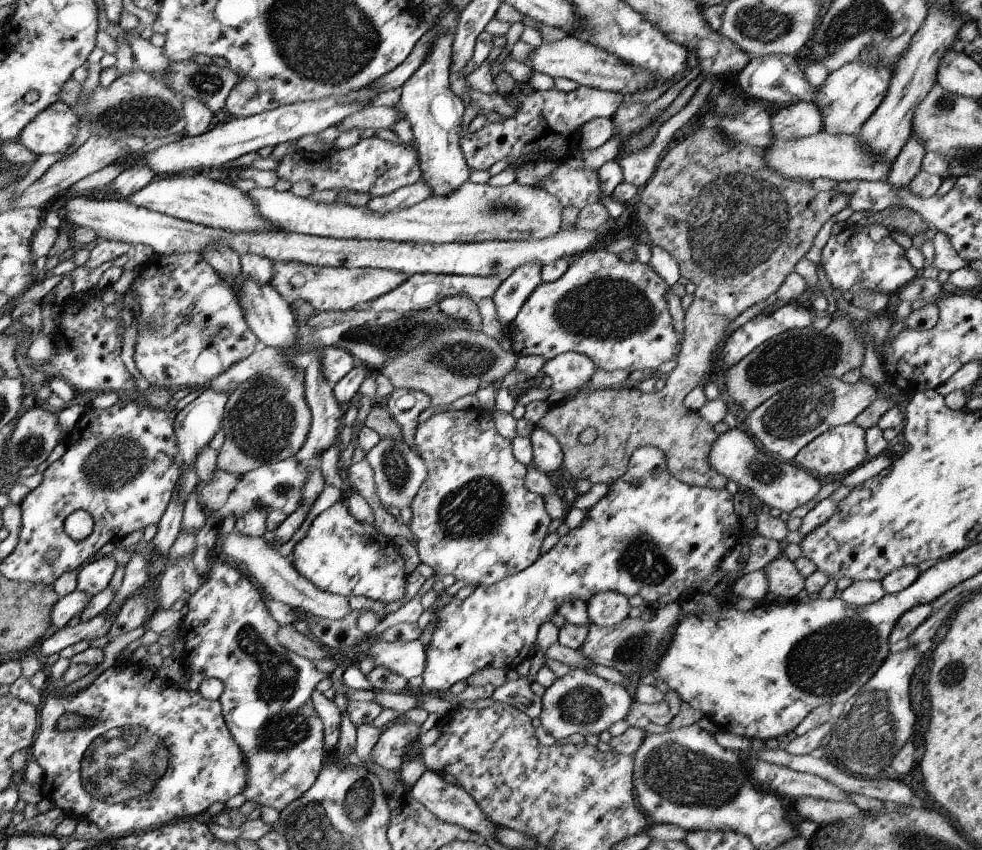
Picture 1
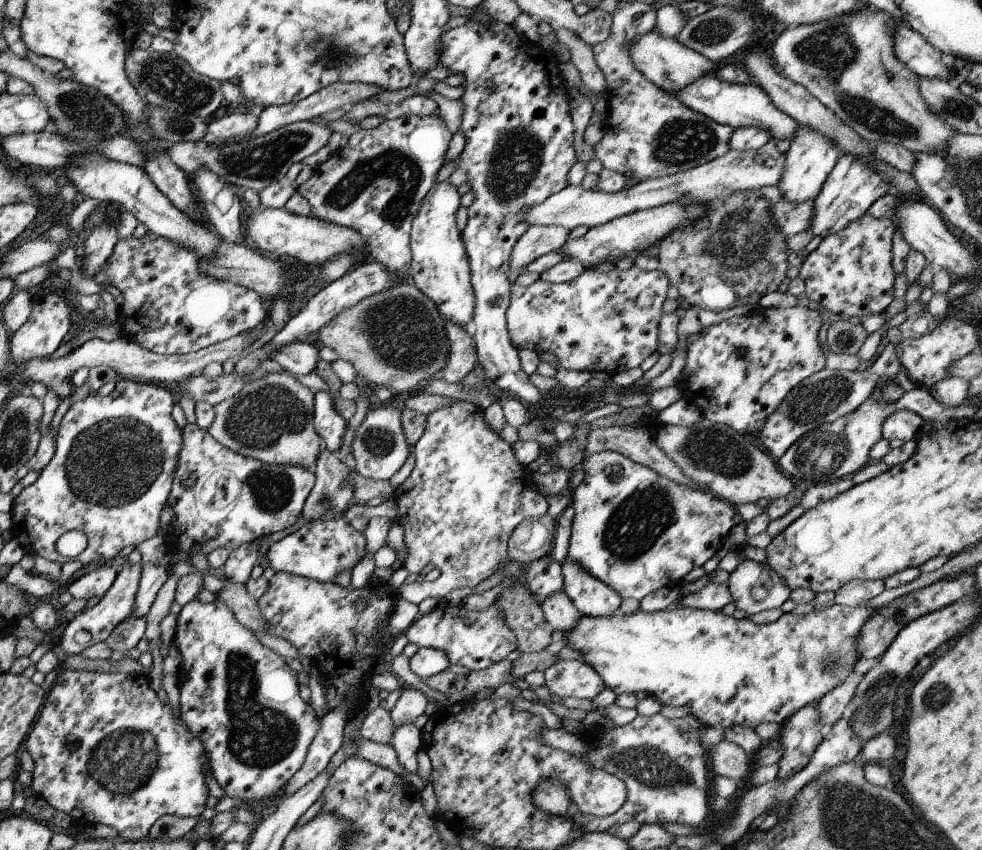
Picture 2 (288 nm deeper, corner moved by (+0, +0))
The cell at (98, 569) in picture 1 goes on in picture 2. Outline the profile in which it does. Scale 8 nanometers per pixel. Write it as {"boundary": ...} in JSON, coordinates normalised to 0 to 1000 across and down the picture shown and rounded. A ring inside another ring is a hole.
{"boundary":[[[107,664],[91,675],[80,678],[74,687],[68,689],[68,699],[74,706],[89,706],[89,708],[93,704],[103,706],[107,696],[113,692],[113,687],[117,685],[119,675],[121,675],[121,668],[117,668],[115,664]]]}

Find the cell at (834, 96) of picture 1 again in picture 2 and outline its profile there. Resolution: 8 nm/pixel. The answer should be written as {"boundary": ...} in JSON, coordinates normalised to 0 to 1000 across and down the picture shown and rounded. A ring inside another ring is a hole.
{"boundary":[[[812,148],[810,158],[805,162],[805,172],[801,176],[801,186],[799,186],[795,209],[791,214],[791,221],[797,231],[797,235],[801,235],[801,238],[820,238],[824,233],[830,235],[832,228],[838,221],[838,214],[840,214],[842,205],[850,198],[850,191],[854,188],[854,184],[856,184],[854,174],[850,174],[834,155],[824,153],[820,148]]]}

